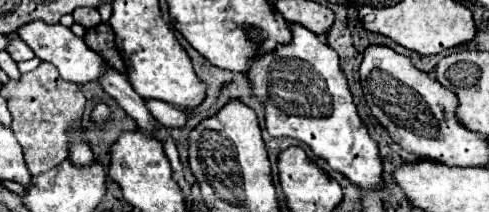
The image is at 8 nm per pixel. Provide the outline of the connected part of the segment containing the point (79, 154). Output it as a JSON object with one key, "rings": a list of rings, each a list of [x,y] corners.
{"rings":[[[71,130],[69,136],[71,136],[71,140],[73,140],[69,160],[71,160],[73,164],[77,164],[77,166],[87,166],[87,164],[91,164],[93,152],[91,152],[91,148],[89,148],[87,144],[83,144],[83,142],[79,140],[79,130]]]}

